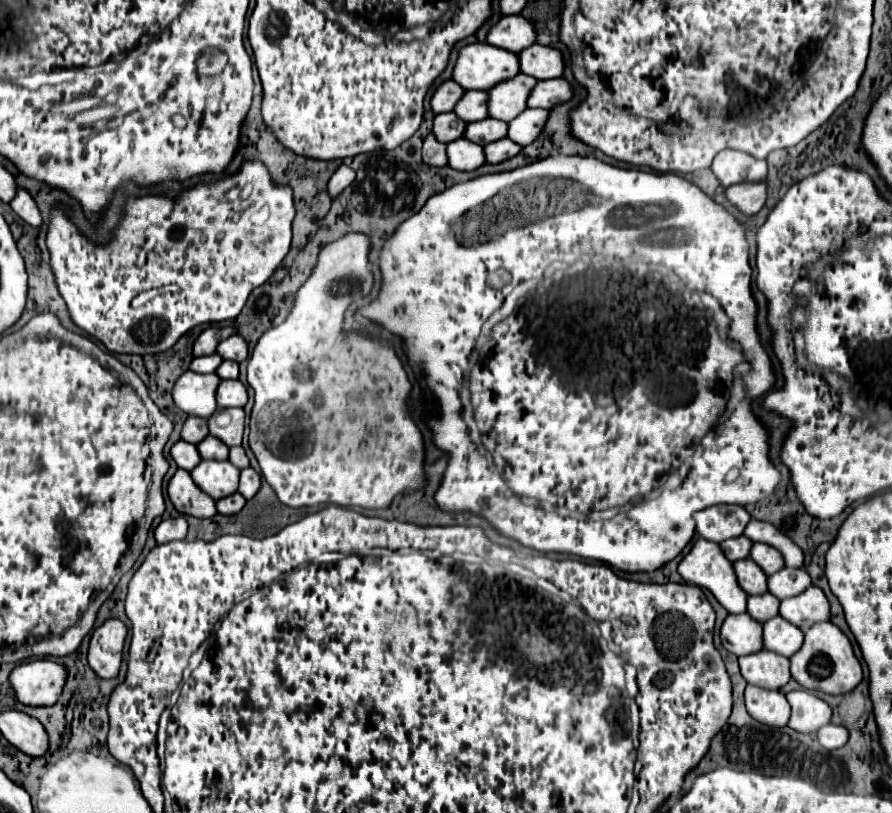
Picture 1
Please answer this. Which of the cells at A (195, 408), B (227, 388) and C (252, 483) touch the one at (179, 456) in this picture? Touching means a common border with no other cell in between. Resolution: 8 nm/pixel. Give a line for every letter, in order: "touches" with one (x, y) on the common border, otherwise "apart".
A: apart
B: apart
C: apart

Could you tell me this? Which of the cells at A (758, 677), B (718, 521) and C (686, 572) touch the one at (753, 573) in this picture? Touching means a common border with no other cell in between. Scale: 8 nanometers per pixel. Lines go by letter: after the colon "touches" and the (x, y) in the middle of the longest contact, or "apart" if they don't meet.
A: apart
B: apart
C: touches (737, 580)

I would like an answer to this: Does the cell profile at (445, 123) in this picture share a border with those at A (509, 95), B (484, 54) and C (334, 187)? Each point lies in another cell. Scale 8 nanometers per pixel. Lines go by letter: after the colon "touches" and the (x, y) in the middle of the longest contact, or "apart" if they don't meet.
A: apart
B: apart
C: apart

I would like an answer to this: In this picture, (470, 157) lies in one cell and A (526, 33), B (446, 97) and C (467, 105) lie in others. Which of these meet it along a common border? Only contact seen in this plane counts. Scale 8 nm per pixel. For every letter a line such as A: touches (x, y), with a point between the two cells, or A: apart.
A: apart
B: apart
C: apart

